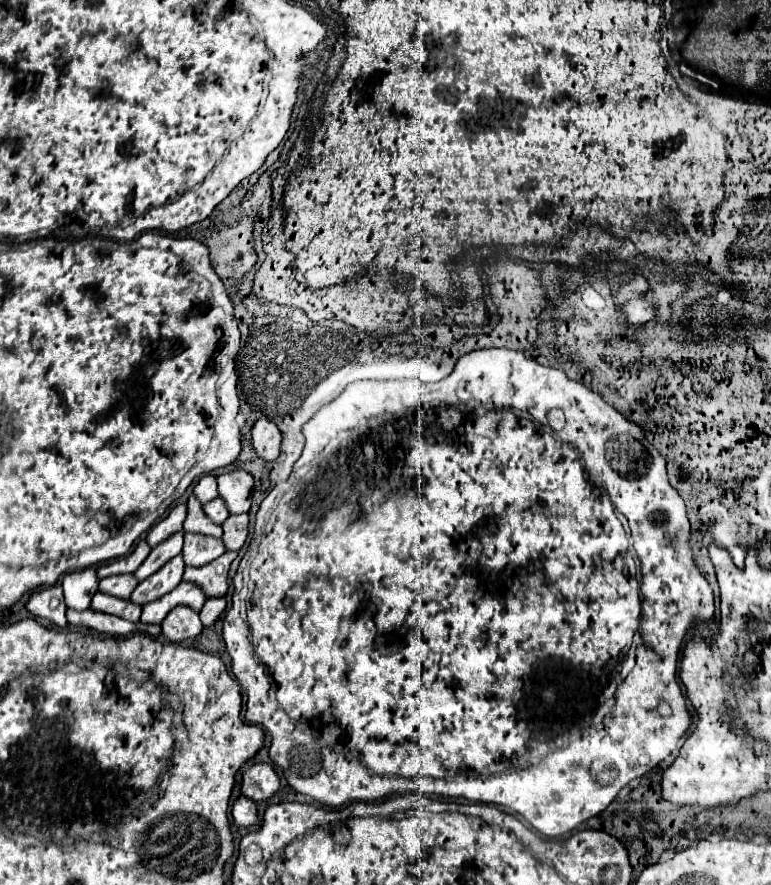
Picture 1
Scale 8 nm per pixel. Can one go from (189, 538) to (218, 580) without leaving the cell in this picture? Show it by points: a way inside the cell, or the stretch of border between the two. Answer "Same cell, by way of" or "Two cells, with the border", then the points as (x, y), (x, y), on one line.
Two cells, with the border (187, 566), (202, 567), (202, 565), (207, 565), (208, 563), (214, 561), (214, 559), (218, 559), (218, 557), (226, 553), (227, 550)

